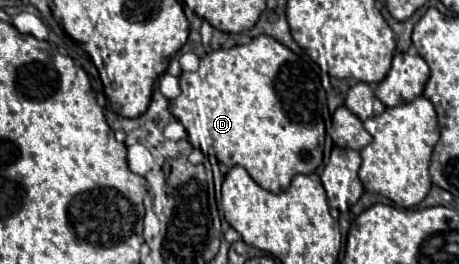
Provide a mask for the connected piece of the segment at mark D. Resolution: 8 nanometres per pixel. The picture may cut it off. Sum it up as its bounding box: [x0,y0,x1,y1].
[171,34,327,194]

